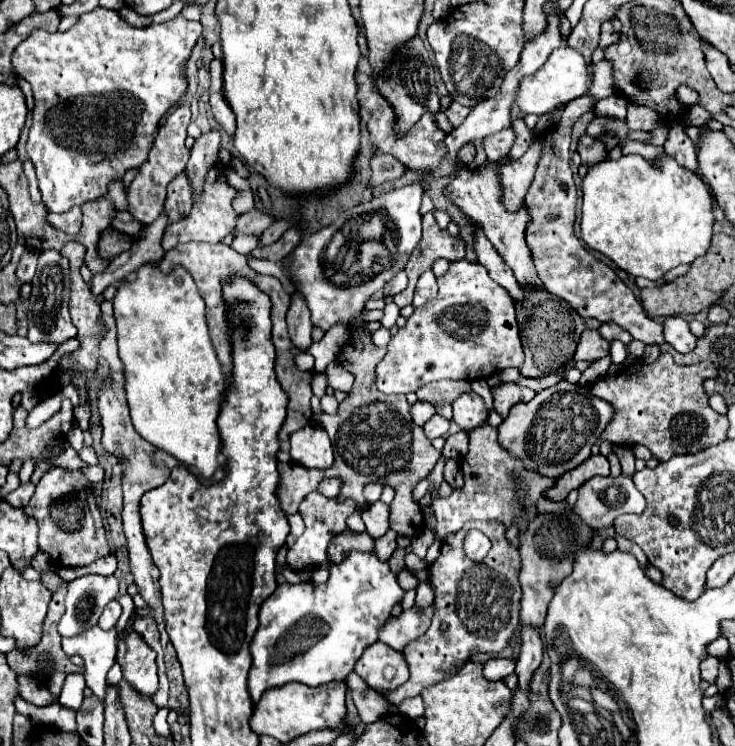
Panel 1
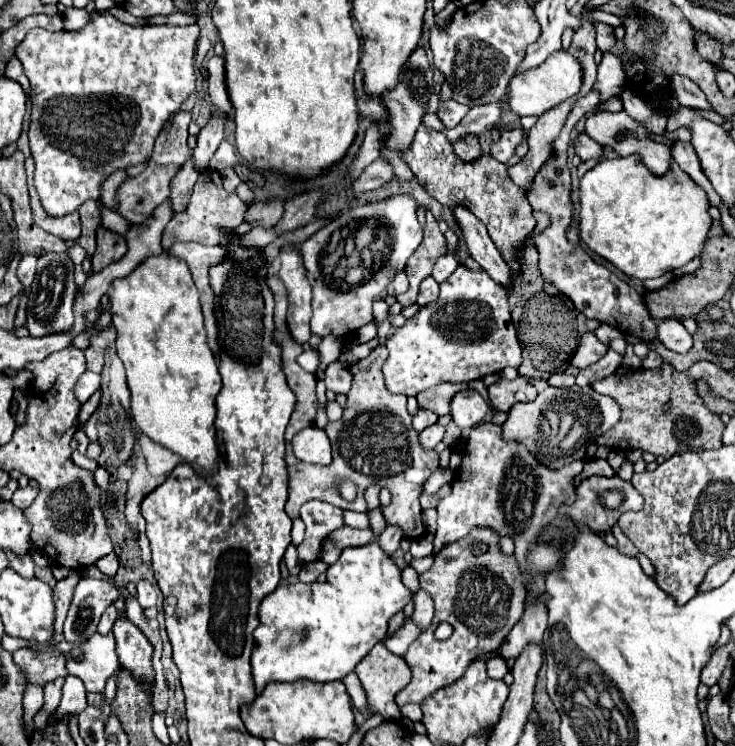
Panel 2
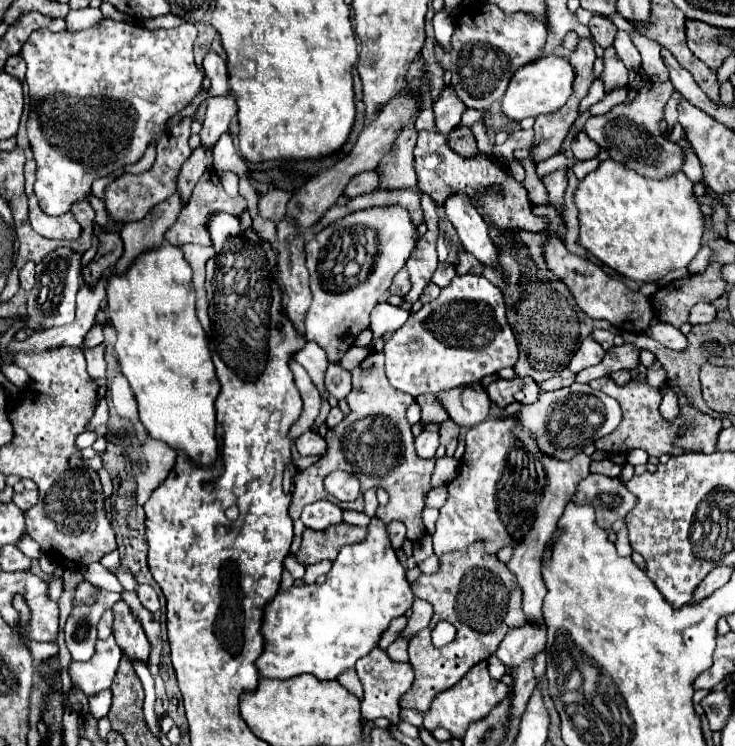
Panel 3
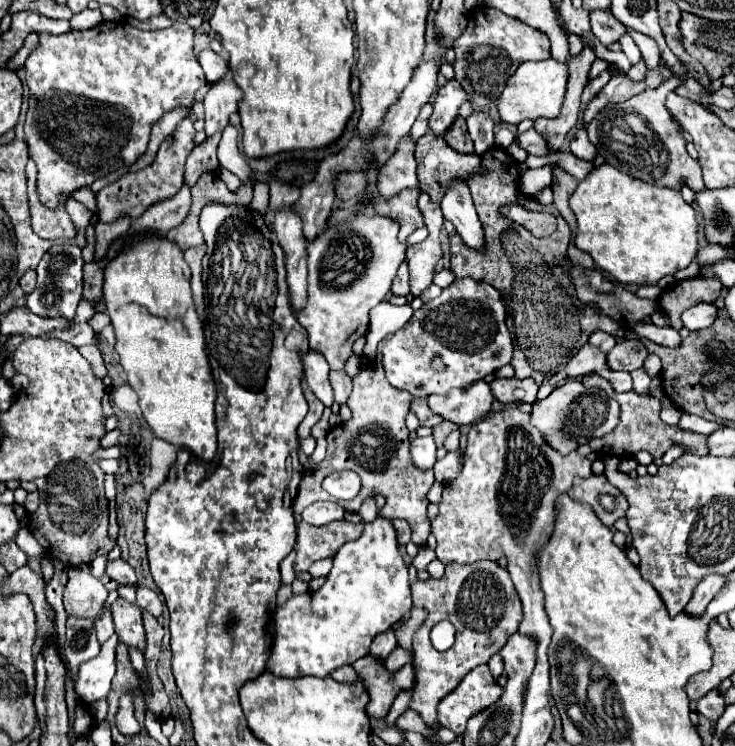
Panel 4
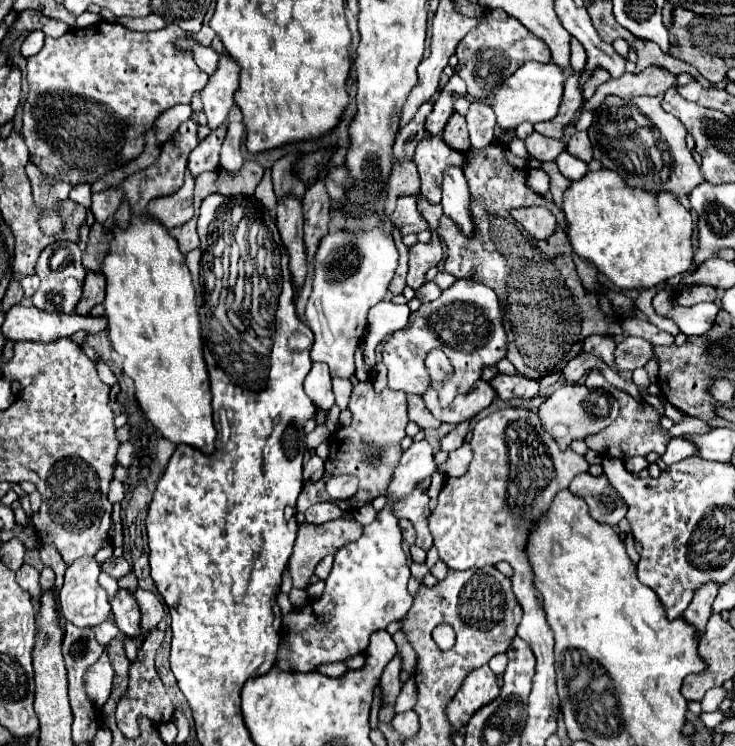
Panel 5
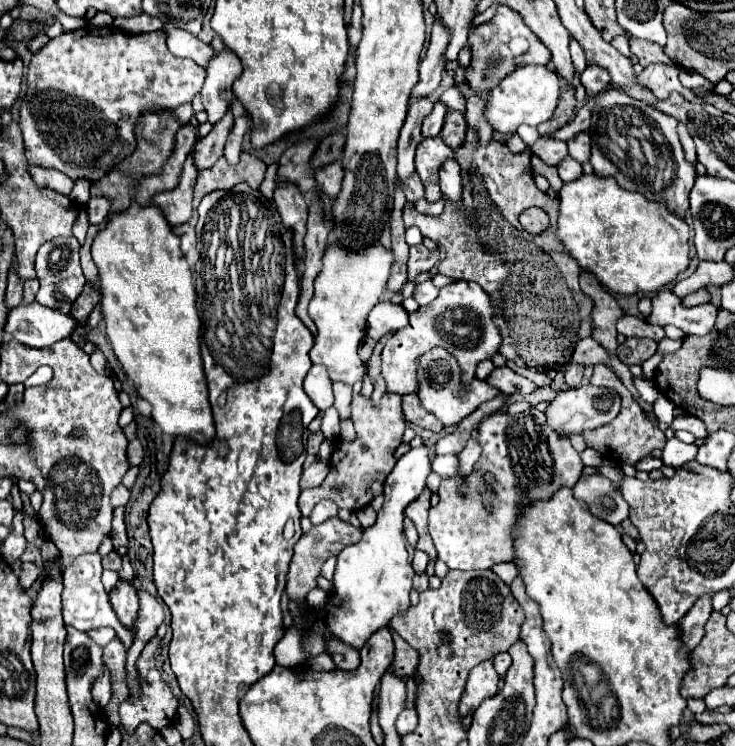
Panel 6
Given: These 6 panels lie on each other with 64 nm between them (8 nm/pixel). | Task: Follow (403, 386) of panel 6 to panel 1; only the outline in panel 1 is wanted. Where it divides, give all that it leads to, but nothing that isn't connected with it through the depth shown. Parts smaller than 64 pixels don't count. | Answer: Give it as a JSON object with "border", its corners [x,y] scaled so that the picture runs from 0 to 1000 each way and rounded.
{"border":[[[615,351],[612,362],[596,373],[596,386],[596,397],[566,413],[552,437],[533,450],[528,475],[512,493],[517,525],[555,528],[601,507],[650,509],[694,491],[710,491],[713,472],[699,402],[664,370],[656,354]]]}

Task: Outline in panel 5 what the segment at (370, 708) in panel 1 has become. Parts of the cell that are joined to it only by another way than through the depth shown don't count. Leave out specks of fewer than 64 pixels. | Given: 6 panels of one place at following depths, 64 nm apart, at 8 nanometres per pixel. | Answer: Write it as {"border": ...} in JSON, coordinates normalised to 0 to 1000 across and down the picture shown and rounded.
{"border":[[[465,887],[442,890],[433,895],[435,902],[445,906],[465,906],[471,898],[473,898],[473,895],[471,895]]]}

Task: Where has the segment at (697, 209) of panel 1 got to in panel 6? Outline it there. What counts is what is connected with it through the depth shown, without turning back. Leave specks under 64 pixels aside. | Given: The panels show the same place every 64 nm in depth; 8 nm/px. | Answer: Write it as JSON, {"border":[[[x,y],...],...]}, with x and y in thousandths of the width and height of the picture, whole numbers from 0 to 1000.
{"border":[[[808,233],[770,244],[762,255],[762,287],[756,316],[773,335],[773,340],[786,351],[786,357],[811,370],[816,383],[827,386],[835,394],[884,394],[895,391],[912,378],[920,378],[920,370],[936,359],[936,316],[939,306],[931,295],[912,287],[903,273],[882,271],[868,257],[846,255],[838,241],[814,239]]]}

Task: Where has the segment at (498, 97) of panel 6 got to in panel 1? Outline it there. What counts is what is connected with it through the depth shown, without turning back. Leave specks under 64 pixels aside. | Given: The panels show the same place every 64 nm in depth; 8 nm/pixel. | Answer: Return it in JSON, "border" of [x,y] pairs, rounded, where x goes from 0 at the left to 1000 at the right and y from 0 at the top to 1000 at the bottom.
{"border":[[[765,62],[746,75],[743,86],[732,97],[727,97],[724,102],[713,102],[713,107],[707,110],[707,126],[702,126],[702,139],[716,153],[737,155],[743,150],[751,150],[756,142],[773,139],[776,134],[797,126],[803,118],[803,110],[805,110],[803,94],[795,78],[784,67]]]}

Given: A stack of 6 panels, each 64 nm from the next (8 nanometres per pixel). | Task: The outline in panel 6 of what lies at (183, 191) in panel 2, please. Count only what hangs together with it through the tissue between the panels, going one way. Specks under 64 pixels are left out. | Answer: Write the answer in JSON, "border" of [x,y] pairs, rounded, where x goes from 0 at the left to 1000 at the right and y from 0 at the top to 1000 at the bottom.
{"border":[[[310,145],[310,150],[305,153],[305,158],[291,166],[288,177],[283,182],[272,185],[272,193],[267,193],[267,204],[264,204],[269,228],[291,223],[294,214],[302,209],[307,185],[310,185],[310,180],[316,174],[316,166],[318,166],[318,155],[316,155],[316,147]]]}

